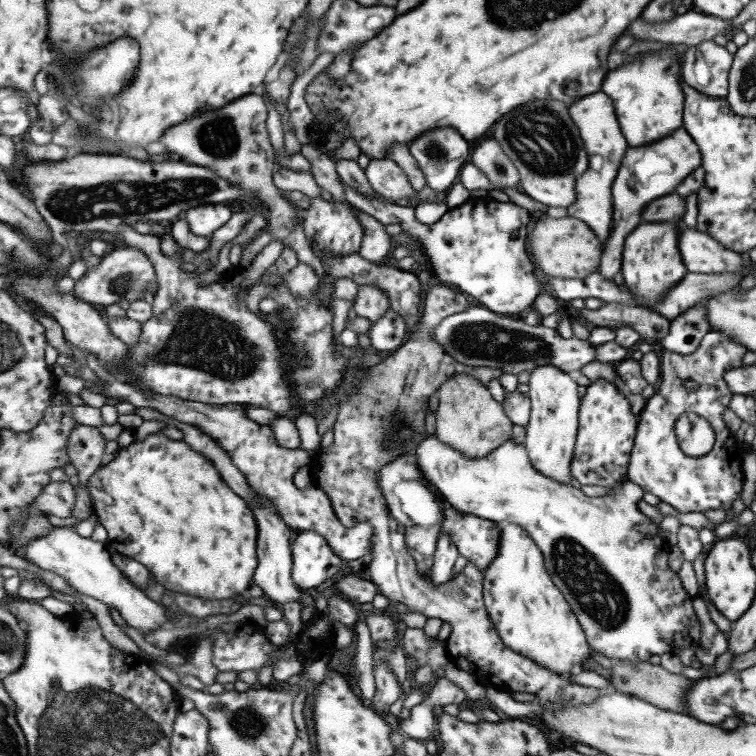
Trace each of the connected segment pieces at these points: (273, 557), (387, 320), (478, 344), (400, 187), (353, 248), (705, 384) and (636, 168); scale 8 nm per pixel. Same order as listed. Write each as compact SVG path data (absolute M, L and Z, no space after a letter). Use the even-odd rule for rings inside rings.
M257 494L261 500L261 506L253 508L255 520L259 522L259 568L255 574L255 586L259 586L269 602L273 602L277 608L289 602L299 602L301 588L293 584L293 560L291 556L291 526L281 518L279 506L269 496Z
M391 308L387 312L387 316L383 320L379 320L373 328L371 328L371 338L373 338L373 348L379 354L387 354L391 350L399 350L405 346L405 338L407 338L407 324L405 320L395 314L395 310Z
M477 300L471 302L471 308L453 316L447 316L439 328L435 328L437 342L447 350L447 354L455 356L457 362L465 366L479 366L479 368L497 368L503 374L519 374L531 372L539 366L555 366L561 372L575 376L585 364L593 362L595 346L587 340L561 338L557 330L545 326L527 326L525 322L511 320L507 316L495 314L483 308Z
M391 158L371 160L369 166L365 168L365 174L373 188L377 190L377 194L381 194L383 198L403 204L405 200L413 200L417 196L417 190L411 186L403 166L399 166Z
M329 196L309 198L309 202L311 204L305 210L305 238L309 238L309 242L315 242L319 250L333 252L333 256L349 256L361 252L365 240L365 228L359 220L359 212L355 206Z
M709 330L703 336L703 340L699 342L699 346L689 356L683 356L677 352L663 352L661 354L661 366L659 366L661 380L655 386L655 394L645 402L641 414L637 416L639 424L637 424L633 448L629 452L627 480L641 486L645 492L657 496L661 502L673 506L673 510L677 510L677 512L689 514L689 512L703 512L703 510L715 510L715 508L723 508L723 510L731 508L731 502L737 500L737 494L741 492L741 484L743 484L743 474L741 474L743 452L739 448L739 442L735 442L733 432L725 426L725 422L721 418L723 412L729 410L729 400L733 396L733 392L727 388L723 376L727 370L735 370L735 368L743 366L745 354L747 354L745 346L737 344L727 334L721 334L717 330ZM687 380L697 382L697 388L687 388L685 386ZM685 412L693 412L693 414L705 418L709 422L711 430L715 432L715 446L711 448L709 454L699 456L699 458L691 458L679 450L677 436L675 436L675 420Z
M677 128L667 138L651 144L651 146L639 146L639 148L627 148L623 156L623 164L617 170L617 176L611 184L611 232L607 236L605 248L601 252L599 268L597 272L605 280L613 280L615 274L621 272L621 260L623 260L623 246L625 238L643 222L643 210L649 202L655 198L675 194L675 188L691 174L695 168L701 166L701 148L695 144L695 140L685 132L685 128Z

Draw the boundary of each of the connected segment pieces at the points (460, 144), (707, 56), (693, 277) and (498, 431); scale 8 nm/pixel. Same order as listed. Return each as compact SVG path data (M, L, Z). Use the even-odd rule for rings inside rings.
M441 128L441 130L435 130L435 132L427 132L427 134L423 134L421 138L417 138L409 146L411 146L413 156L419 160L421 172L425 174L429 188L433 188L437 192L445 192L447 188L453 188L453 184L459 182L461 168L465 164L469 164L469 160L473 156L473 148L475 148L475 144L469 142L455 128Z
M701 42L697 46L689 46L683 54L681 80L711 98L725 98L729 88L729 70L733 64L733 56L723 48L711 42Z
M747 270L745 274L691 274L687 272L687 276L675 284L673 288L669 288L659 302L653 306L653 312L657 312L657 316L673 322L681 312L693 308L695 304L709 300L711 296L723 294L725 290L739 286L741 278L745 278L751 270Z
M459 374L445 382L439 390L439 410L437 410L437 432L435 436L455 450L461 450L469 458L485 458L495 448L515 436L515 424L509 420L505 410L489 396L479 380Z

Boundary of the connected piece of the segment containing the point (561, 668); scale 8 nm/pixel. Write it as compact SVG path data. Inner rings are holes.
M503 524L499 530L499 544L497 544L497 556L491 560L487 570L483 572L483 606L493 622L493 628L497 630L497 636L503 640L511 652L531 660L535 666L555 674L573 674L577 670L583 670L583 664L589 660L589 644L585 638L585 632L581 624L577 622L575 614L569 610L567 602L559 594L559 590L553 586L551 576L545 572L543 564L543 554L539 552L539 546L527 534L523 528L515 524Z

